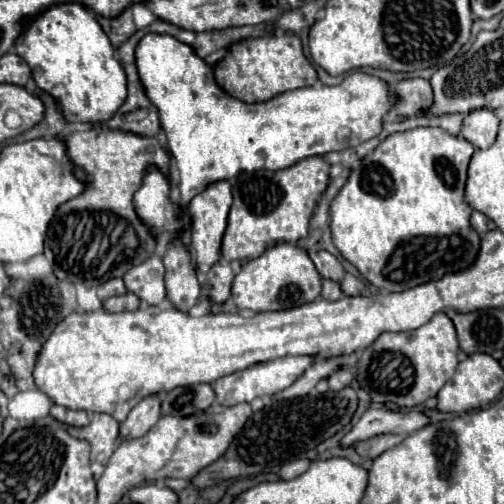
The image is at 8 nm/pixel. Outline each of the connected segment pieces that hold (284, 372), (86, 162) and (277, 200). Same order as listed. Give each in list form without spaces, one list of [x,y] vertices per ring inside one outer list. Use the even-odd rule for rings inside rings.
[[[284,356],[266,364],[256,364],[254,368],[224,376],[222,380],[216,380],[212,384],[212,390],[216,394],[218,404],[222,406],[236,406],[240,402],[252,402],[256,396],[272,396],[284,388],[288,388],[310,364],[314,362],[312,356]]]
[[[92,126],[86,132],[72,132],[64,136],[64,140],[68,156],[76,164],[78,178],[88,184],[88,188],[82,196],[76,196],[58,208],[52,226],[48,228],[44,254],[58,280],[100,286],[104,280],[124,276],[130,266],[138,266],[154,254],[158,240],[138,218],[132,196],[142,186],[148,166],[154,166],[170,178],[170,154],[156,138],[108,130],[104,126]]]
[[[310,156],[298,164],[270,172],[242,172],[232,182],[234,204],[230,208],[226,234],[222,238],[222,258],[232,260],[252,260],[258,258],[266,248],[276,242],[296,244],[300,238],[308,236],[308,224],[320,196],[326,192],[330,182],[330,164],[320,156]]]

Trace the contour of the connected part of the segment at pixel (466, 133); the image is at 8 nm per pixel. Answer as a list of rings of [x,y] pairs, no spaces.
[[[480,108],[470,112],[462,124],[462,136],[476,148],[490,148],[498,132],[498,118],[492,110]]]

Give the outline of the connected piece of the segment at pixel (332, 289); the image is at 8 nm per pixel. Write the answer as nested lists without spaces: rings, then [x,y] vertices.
[[[324,280],[322,282],[322,294],[320,294],[324,300],[338,300],[342,296],[342,288],[338,282],[334,280]]]

